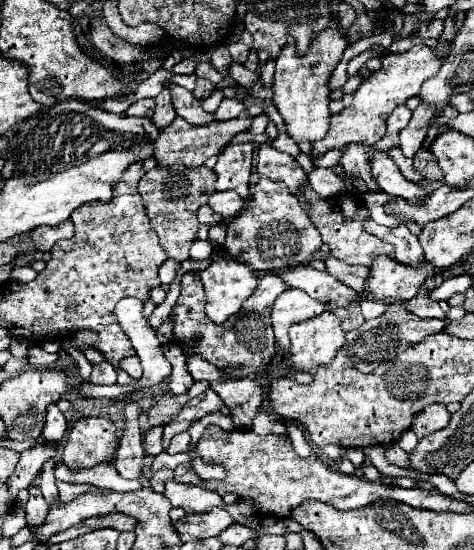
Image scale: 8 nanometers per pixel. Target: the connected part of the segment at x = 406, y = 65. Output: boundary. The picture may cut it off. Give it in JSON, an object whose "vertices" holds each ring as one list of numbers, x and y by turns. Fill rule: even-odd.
{"vertices":[[415,45,405,53,387,53,381,59,383,67,375,71,365,83,359,85,359,89,353,95,353,103,345,107,341,113,331,117,331,129,321,141,311,143,311,157,317,159,323,153,331,149,343,149,349,143,359,143,359,145,375,145,383,135,385,135,385,121,393,113,397,105,403,105,409,97,419,95,419,89,425,79,433,77,437,69,441,67,443,59,439,59,429,47,425,45]]}

